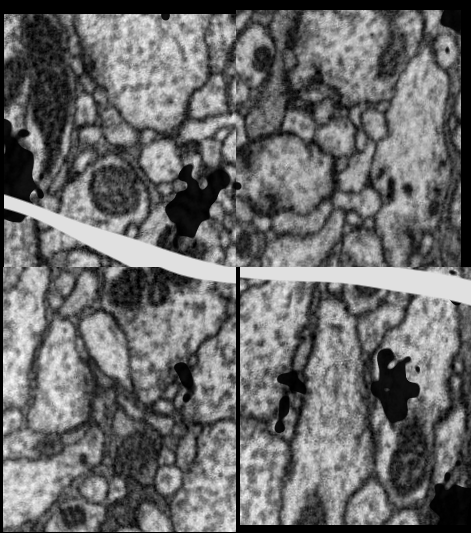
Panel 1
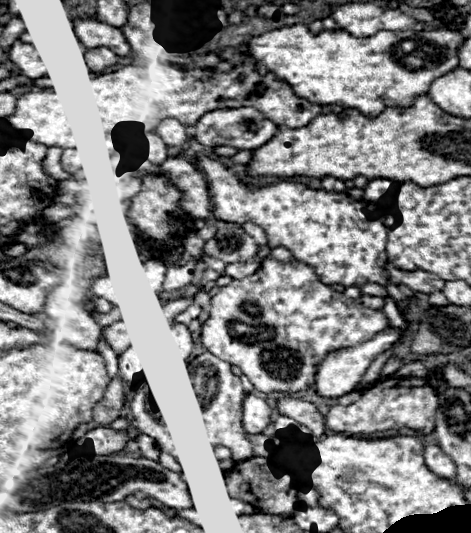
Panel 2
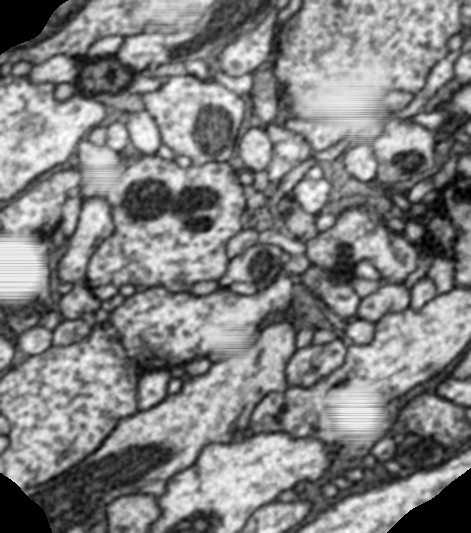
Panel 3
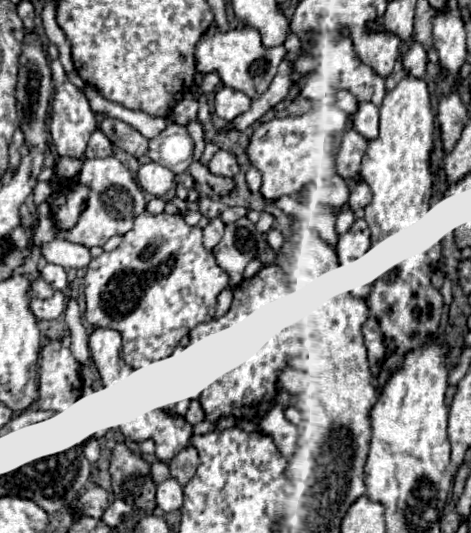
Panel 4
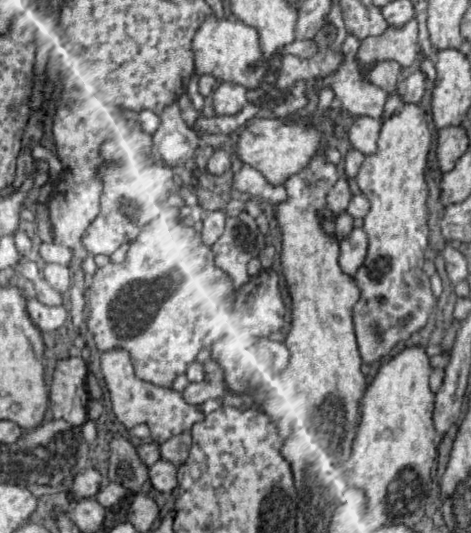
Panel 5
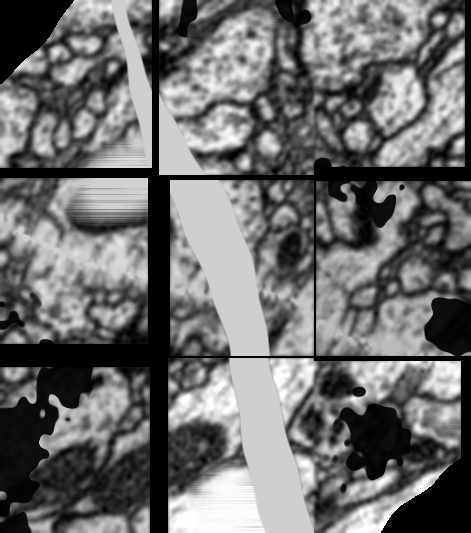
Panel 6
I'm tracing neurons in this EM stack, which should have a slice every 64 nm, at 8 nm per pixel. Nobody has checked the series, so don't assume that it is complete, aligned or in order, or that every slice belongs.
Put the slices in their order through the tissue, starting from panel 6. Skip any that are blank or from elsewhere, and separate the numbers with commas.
6, 5, 4, 3, 2, 1

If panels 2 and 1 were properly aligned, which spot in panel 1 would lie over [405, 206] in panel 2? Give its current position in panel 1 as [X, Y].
[263, 443]

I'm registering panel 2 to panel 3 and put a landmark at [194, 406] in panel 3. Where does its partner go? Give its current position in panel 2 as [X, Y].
[357, 158]

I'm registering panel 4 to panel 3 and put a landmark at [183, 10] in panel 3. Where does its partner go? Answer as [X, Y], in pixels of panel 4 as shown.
[2, 143]

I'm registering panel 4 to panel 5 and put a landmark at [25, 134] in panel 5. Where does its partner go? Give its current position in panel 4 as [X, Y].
[17, 127]

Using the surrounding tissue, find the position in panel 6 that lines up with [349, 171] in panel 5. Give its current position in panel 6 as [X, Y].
[383, 290]

